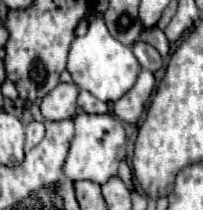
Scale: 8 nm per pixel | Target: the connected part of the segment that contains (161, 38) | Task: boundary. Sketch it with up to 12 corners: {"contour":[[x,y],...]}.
{"contour":[[157,26],[143,30],[139,40],[155,46],[163,58],[169,42]]}

